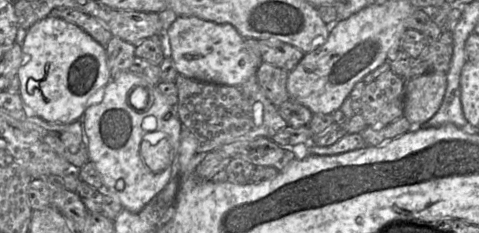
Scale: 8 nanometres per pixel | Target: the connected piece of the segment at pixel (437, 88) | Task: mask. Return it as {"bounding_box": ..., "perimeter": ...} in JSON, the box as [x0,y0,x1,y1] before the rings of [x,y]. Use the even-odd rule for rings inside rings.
{"bounding_box":[404,72,447,124],"perimeter":[[[432,72],[406,82],[404,117],[411,124],[430,120],[439,110],[447,88],[447,73]]]}

